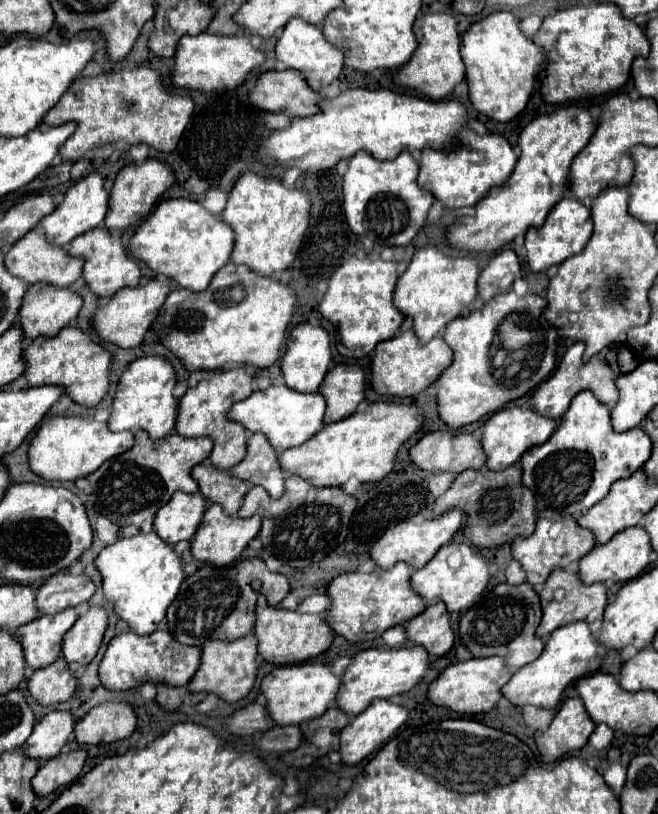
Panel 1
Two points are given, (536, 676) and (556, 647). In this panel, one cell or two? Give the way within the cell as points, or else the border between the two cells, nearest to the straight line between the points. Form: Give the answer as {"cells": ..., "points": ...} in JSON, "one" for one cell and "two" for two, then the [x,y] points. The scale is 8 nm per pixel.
{"cells":"one","points":[[551,652]]}

